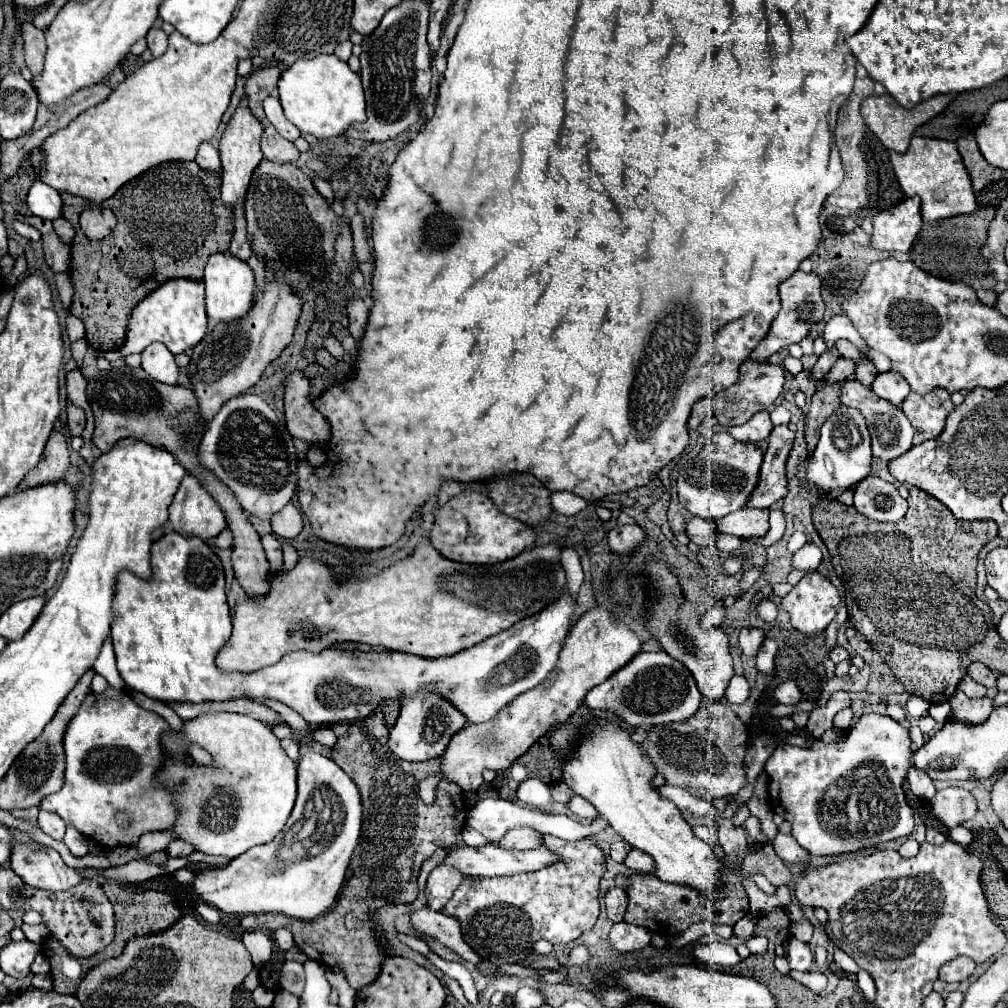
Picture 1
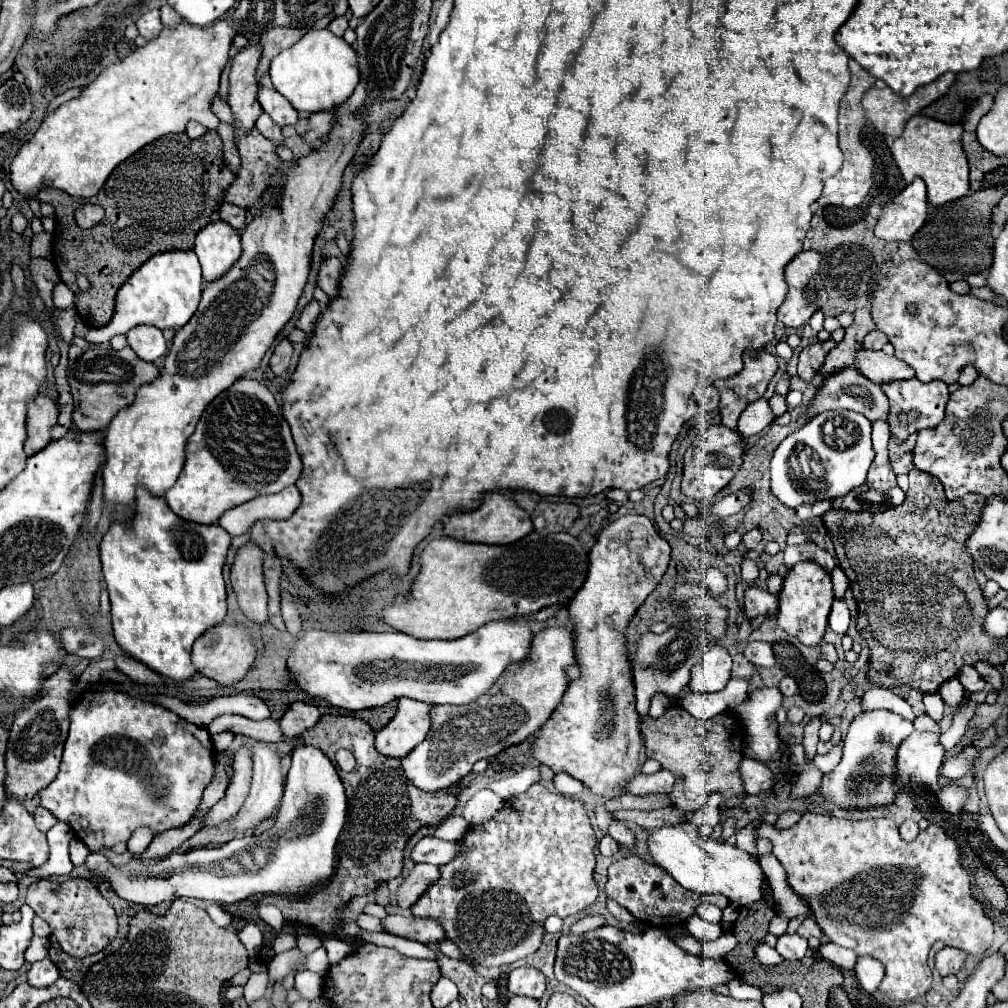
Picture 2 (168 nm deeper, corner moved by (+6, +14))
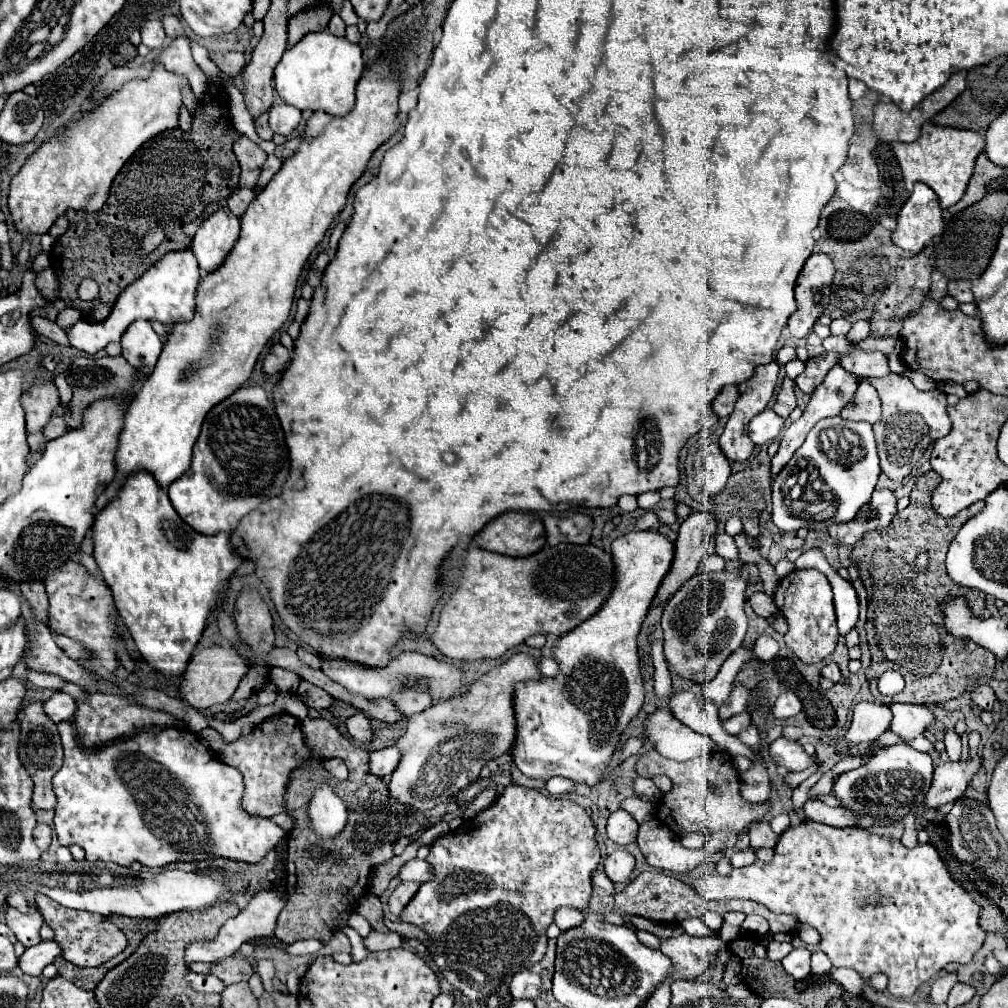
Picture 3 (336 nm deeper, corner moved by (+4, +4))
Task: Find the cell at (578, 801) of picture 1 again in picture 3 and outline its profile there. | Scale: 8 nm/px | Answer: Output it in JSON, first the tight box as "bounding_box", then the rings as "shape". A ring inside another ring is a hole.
{"bounding_box":[545,778,575,796],"shape":[[[549,778],[549,780],[545,782],[545,788],[547,788],[547,792],[549,792],[551,796],[569,794],[569,792],[573,792],[573,786],[575,786],[575,782],[571,782],[571,780],[567,780],[567,778]]]}

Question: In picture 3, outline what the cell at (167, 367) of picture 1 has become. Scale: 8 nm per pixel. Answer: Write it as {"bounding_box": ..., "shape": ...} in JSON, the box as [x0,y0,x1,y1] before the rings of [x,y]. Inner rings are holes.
{"bounding_box":[121,320,163,376],"shape":[[[135,320],[121,338],[123,358],[135,366],[143,376],[153,372],[163,344],[147,320]]]}

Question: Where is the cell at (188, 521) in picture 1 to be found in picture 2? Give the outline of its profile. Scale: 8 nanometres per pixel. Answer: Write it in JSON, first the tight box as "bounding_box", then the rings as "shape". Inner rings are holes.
{"bounding_box":[165,378,301,524],"shape":[[[239,378],[231,388],[221,392],[203,412],[195,432],[191,434],[187,442],[187,460],[183,466],[183,472],[179,474],[177,482],[167,490],[165,500],[169,508],[183,520],[191,520],[197,524],[217,524],[217,518],[235,508],[237,504],[249,502],[257,496],[277,494],[283,488],[295,484],[295,480],[301,474],[301,460],[295,452],[295,444],[289,432],[289,424],[275,402],[269,388],[257,380]]]}

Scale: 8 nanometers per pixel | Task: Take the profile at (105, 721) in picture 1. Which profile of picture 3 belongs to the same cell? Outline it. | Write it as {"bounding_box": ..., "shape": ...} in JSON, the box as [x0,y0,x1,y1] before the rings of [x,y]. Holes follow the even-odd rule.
{"bounding_box":[53,722,285,868],"shape":[[[59,722],[57,730],[65,758],[61,770],[53,776],[53,790],[57,794],[55,832],[63,846],[79,844],[85,850],[85,858],[91,862],[115,862],[119,866],[139,862],[149,868],[161,868],[173,862],[201,862],[221,856],[259,864],[269,850],[285,838],[285,830],[273,820],[243,810],[243,776],[235,768],[219,762],[193,732],[181,732],[177,728],[165,728],[157,734],[139,732],[135,738],[117,740],[95,752],[87,752],[79,746],[71,722]]]}

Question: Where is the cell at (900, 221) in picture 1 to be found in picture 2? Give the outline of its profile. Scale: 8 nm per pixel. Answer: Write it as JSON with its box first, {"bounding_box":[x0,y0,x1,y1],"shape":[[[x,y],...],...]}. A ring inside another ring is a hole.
{"bounding_box":[875,178,927,242],"shape":[[[915,178],[891,202],[883,206],[875,226],[875,236],[887,242],[907,242],[927,220],[925,182]]]}

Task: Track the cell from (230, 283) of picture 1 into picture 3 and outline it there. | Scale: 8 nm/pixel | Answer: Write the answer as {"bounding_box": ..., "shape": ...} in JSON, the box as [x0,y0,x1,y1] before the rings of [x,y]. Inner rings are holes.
{"bounding_box":[191,206,239,276],"shape":[[[227,206],[215,210],[209,218],[203,220],[191,244],[191,250],[199,260],[203,276],[215,270],[227,258],[237,236],[239,236],[239,218]]]}

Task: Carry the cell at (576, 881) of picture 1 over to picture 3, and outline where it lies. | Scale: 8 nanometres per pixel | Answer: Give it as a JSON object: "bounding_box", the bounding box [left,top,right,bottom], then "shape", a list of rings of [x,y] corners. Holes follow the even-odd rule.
{"bounding_box":[401,784,599,1002],"shape":[[[509,784],[503,788],[503,792],[493,800],[493,806],[489,806],[487,810],[479,812],[477,816],[465,820],[457,830],[453,832],[447,832],[443,834],[441,838],[437,838],[433,844],[431,844],[431,850],[429,850],[429,856],[425,858],[431,866],[433,866],[433,872],[435,872],[435,880],[427,882],[427,884],[421,884],[415,898],[403,908],[401,912],[401,922],[409,922],[409,924],[415,924],[419,926],[423,932],[427,932],[429,936],[429,944],[427,944],[427,950],[437,966],[437,970],[443,974],[443,978],[455,988],[459,990],[463,996],[467,996],[471,1002],[481,1002],[485,998],[489,998],[495,988],[509,980],[515,972],[521,972],[525,970],[529,964],[535,964],[539,962],[543,956],[545,956],[545,950],[547,950],[547,936],[545,936],[545,930],[547,926],[553,922],[553,914],[557,908],[561,906],[573,906],[573,908],[579,908],[579,910],[585,910],[587,904],[589,904],[589,898],[591,898],[591,872],[597,870],[597,864],[599,864],[599,846],[597,846],[597,840],[595,840],[595,824],[591,820],[591,816],[573,800],[567,800],[567,798],[553,798],[553,796],[545,796],[543,792],[539,790],[533,790],[533,788],[525,788],[525,786],[517,786],[517,784]]]}

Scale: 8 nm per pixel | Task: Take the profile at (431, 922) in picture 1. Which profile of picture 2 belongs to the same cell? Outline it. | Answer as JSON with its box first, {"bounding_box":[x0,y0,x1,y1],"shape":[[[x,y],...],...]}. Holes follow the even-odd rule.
{"bounding_box":[383,914,445,944],"shape":[[[391,914],[391,916],[383,918],[383,926],[389,934],[417,940],[423,944],[435,944],[435,942],[445,940],[443,924],[439,920],[433,920],[433,918],[415,918],[415,916]]]}

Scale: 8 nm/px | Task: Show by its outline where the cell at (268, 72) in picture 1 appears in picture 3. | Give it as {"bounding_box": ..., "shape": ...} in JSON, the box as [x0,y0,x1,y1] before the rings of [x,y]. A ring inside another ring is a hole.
{"bounding_box":[287,4,333,48],"shape":[[[315,4],[315,8],[307,8],[303,12],[297,12],[289,20],[289,44],[287,44],[287,48],[297,44],[297,40],[301,40],[307,32],[327,30],[331,16],[333,16],[333,10],[329,4]]]}

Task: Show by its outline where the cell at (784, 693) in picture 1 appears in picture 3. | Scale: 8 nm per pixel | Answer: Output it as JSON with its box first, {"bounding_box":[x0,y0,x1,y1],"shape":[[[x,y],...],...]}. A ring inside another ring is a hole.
{"bounding_box":[771,692,801,720],"shape":[[[783,692],[783,694],[779,694],[771,712],[777,720],[787,720],[787,718],[793,718],[801,712],[801,702],[793,692]]]}

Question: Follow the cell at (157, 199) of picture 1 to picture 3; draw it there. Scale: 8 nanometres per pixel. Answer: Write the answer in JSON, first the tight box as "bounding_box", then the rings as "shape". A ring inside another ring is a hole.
{"bounding_box":[49,82,241,322],"shape":[[[209,82],[203,100],[199,100],[191,114],[193,130],[165,130],[143,144],[115,176],[111,194],[101,212],[89,214],[69,210],[65,214],[69,218],[69,230],[61,236],[61,250],[59,238],[53,244],[49,254],[51,268],[59,278],[59,298],[69,308],[81,310],[87,322],[105,320],[119,294],[167,252],[189,248],[191,238],[185,236],[183,222],[193,216],[199,218],[209,204],[229,198],[239,186],[239,164],[231,146],[241,134],[231,130],[231,118],[225,116],[229,114],[227,100],[223,98],[227,98],[223,82]],[[221,170],[229,170],[231,178],[223,180],[219,176]],[[153,226],[163,226],[165,240],[147,256],[147,260],[139,262],[141,238]],[[83,278],[93,278],[99,284],[99,296],[91,302],[81,302],[77,298],[77,286]]]}

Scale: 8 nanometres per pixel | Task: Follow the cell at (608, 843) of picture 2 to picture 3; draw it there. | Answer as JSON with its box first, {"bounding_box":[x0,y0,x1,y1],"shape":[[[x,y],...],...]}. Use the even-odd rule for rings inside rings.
{"bounding_box":[605,850,635,884],"shape":[[[617,850],[611,856],[607,856],[607,860],[605,860],[605,874],[615,884],[627,882],[633,868],[635,868],[635,858],[625,850]]]}

